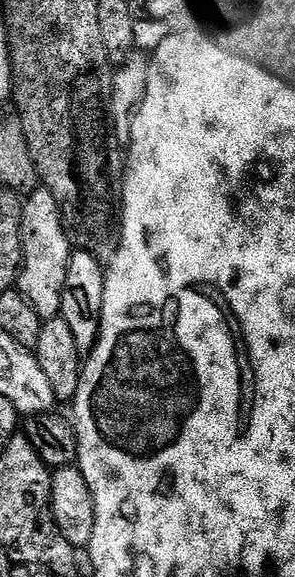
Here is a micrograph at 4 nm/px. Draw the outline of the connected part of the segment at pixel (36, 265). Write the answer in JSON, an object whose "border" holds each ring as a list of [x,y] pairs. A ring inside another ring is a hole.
{"border":[[[38,187],[24,198],[21,210],[21,247],[23,256],[19,274],[20,293],[31,302],[41,318],[58,316],[61,312],[61,300],[65,298],[71,246],[57,197],[47,188]]]}

